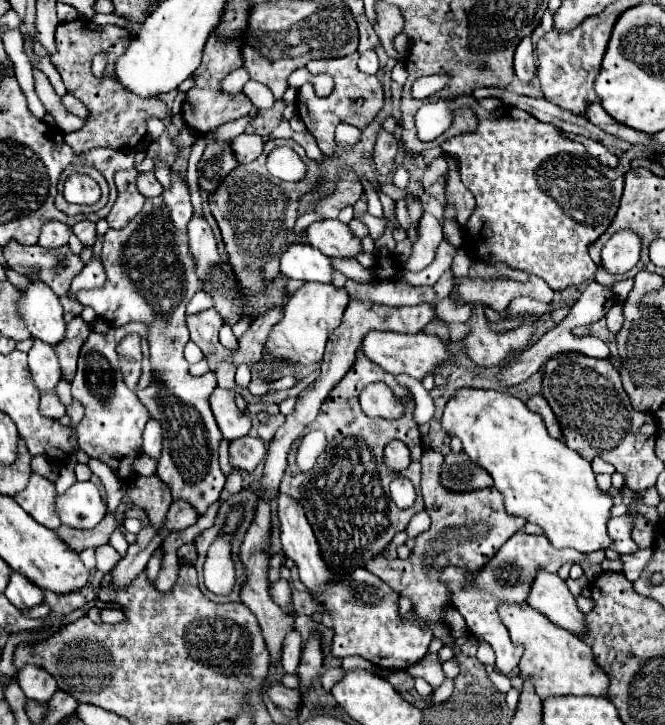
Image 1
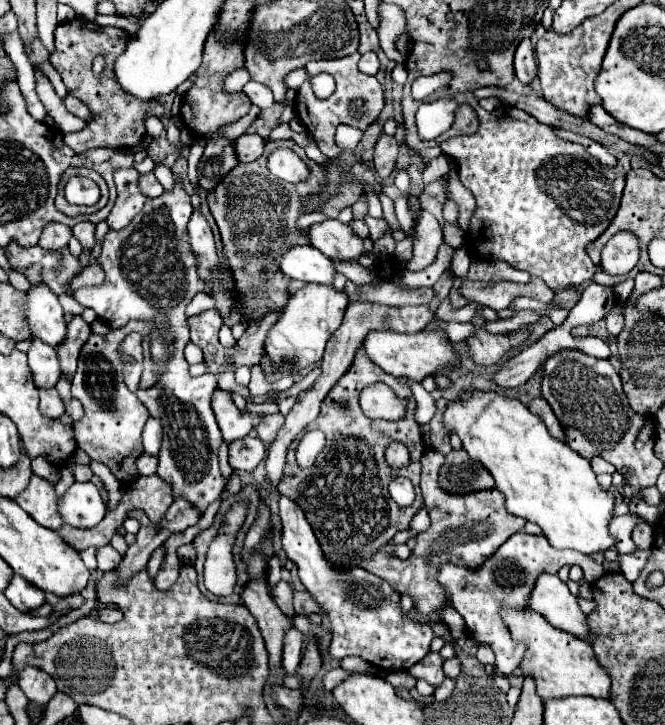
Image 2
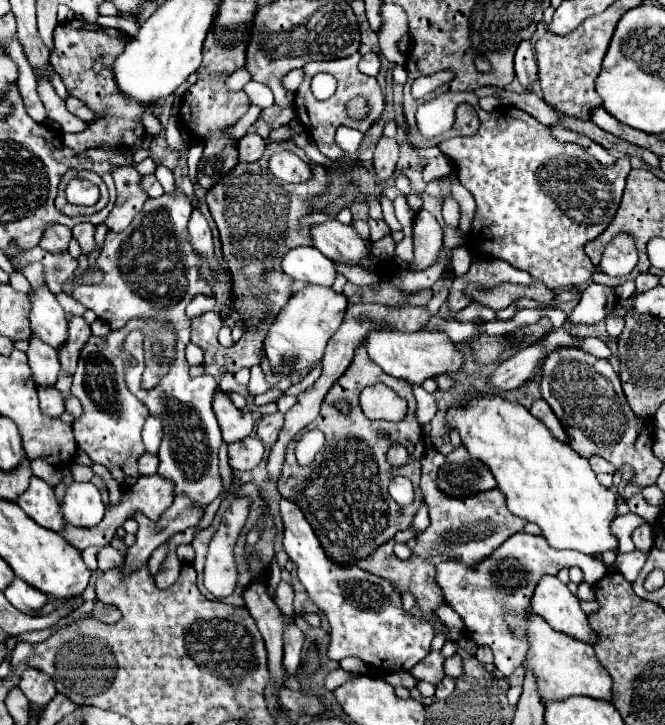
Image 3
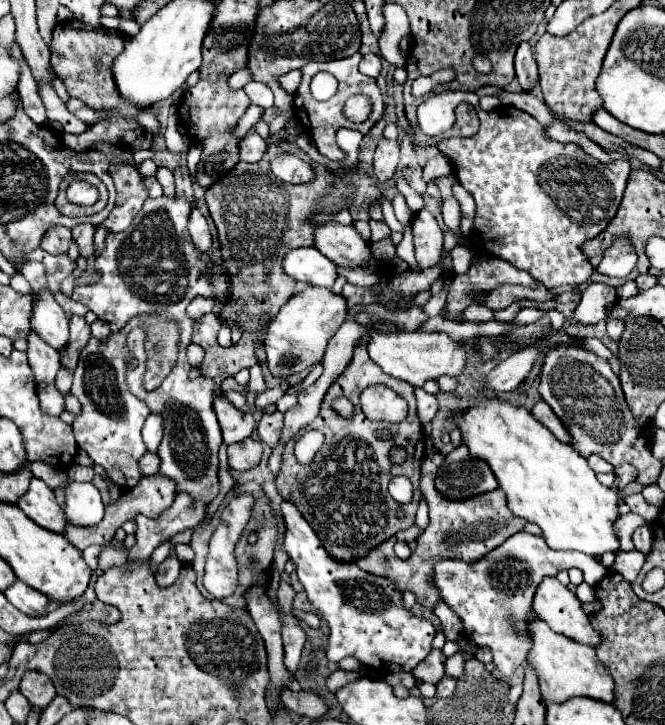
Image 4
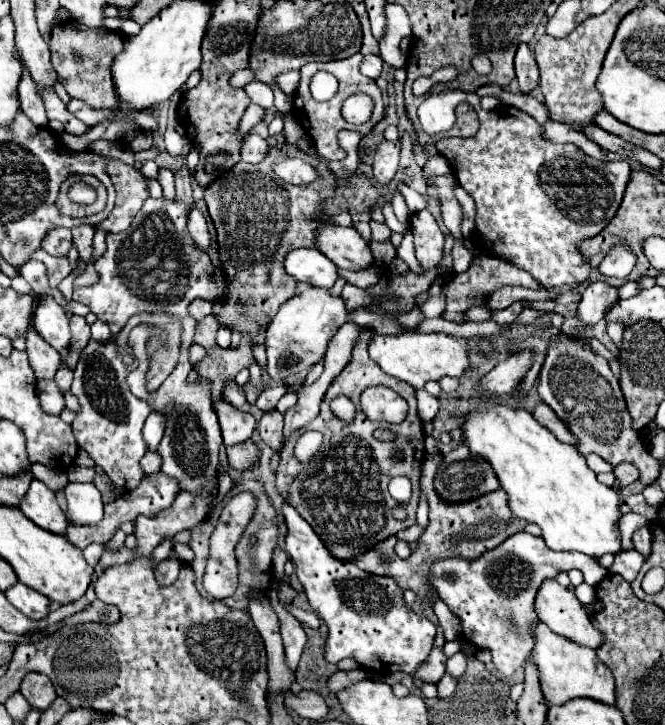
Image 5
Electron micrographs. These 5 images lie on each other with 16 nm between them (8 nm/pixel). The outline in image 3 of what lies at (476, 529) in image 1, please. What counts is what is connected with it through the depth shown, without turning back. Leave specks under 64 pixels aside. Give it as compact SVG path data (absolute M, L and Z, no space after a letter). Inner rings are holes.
M428 452L422 458L420 488L424 502L430 508L430 526L416 538L416 548L412 556L408 560L400 560L392 550L394 540L390 540L382 544L382 548L372 552L368 558L358 562L362 570L390 580L396 590L412 592L422 612L434 612L436 606L444 602L444 598L440 596L440 588L432 584L432 568L436 568L440 560L464 560L466 564L476 564L476 560L482 560L484 556L488 556L488 552L494 552L502 542L506 542L512 534L520 532L526 524L526 520L520 520L506 508L506 498L500 490L482 492L464 500L440 494L440 490L436 488L436 480L438 470L444 462L445 456L440 452Z

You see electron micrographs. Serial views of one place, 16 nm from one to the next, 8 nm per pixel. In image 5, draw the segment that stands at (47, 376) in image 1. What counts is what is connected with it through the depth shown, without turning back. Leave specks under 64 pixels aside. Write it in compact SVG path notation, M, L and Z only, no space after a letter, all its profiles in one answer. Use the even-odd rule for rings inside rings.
M30 316L30 326L26 332L26 352L30 356L30 364L34 368L34 374L38 380L52 380L58 364L62 362L60 354L32 328L32 316Z

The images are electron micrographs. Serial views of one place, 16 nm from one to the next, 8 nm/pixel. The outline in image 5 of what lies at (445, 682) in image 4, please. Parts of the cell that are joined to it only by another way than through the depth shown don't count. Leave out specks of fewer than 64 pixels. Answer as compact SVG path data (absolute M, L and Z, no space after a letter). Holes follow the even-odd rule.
M448 672L440 678L440 682L438 682L438 694L440 694L440 698L447 698L449 694L454 694L457 686L457 679L450 676Z

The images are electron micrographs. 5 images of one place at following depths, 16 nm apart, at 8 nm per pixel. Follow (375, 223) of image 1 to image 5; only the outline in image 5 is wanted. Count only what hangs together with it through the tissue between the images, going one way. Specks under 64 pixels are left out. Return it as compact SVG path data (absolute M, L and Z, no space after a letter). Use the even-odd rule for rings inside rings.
M370 220L370 228L372 228L372 238L374 240L388 240L390 238L390 228L386 226L386 224L378 224L378 222L374 222L374 220Z

